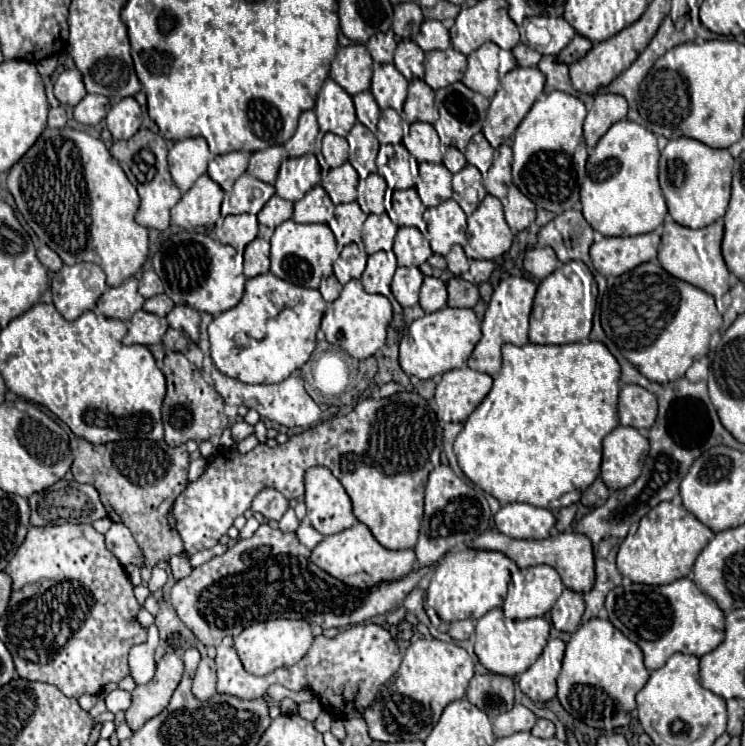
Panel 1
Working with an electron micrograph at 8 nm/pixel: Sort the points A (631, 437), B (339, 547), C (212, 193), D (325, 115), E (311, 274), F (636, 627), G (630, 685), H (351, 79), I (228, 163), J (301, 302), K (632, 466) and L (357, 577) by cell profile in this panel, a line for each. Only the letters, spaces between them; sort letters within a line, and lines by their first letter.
A K
B L
C
D
E
F
G
H
I
J

